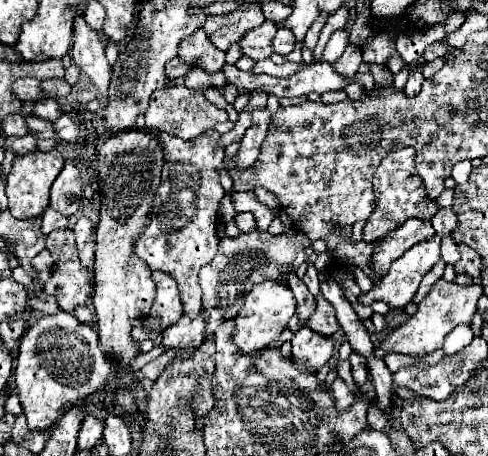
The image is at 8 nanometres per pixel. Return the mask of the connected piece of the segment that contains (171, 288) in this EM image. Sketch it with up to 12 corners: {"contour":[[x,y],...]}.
{"contour":[[153,271],[157,287],[149,315],[131,331],[137,343],[183,315],[177,283]]}

